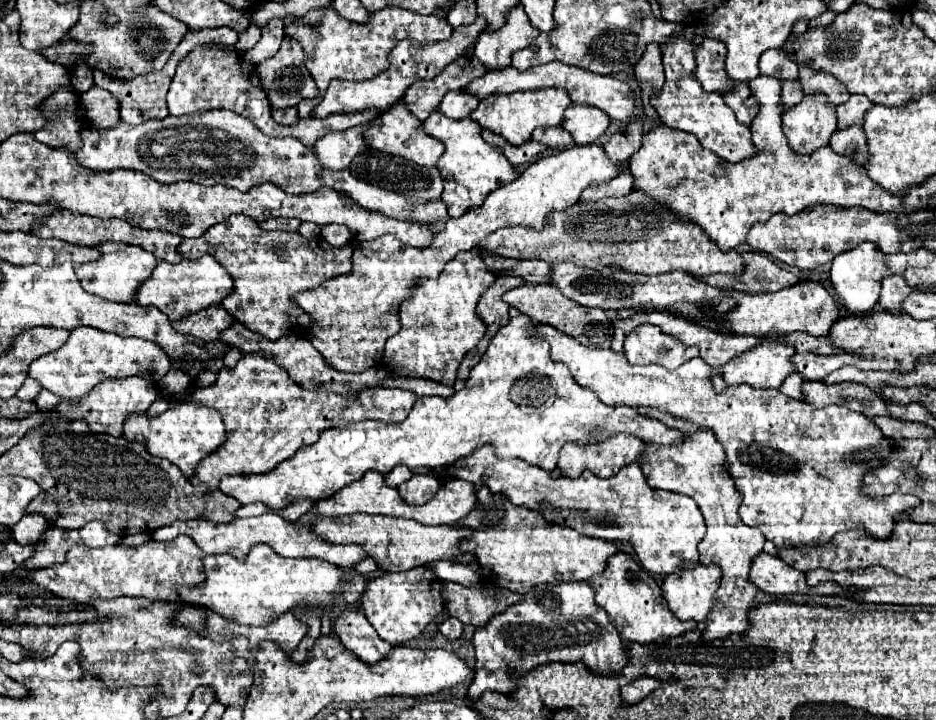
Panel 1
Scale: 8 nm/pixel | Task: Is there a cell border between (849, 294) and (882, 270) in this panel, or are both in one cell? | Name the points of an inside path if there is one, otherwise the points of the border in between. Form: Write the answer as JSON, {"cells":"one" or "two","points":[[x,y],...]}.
{"cells":"one","points":[[858,267],[873,263]]}

